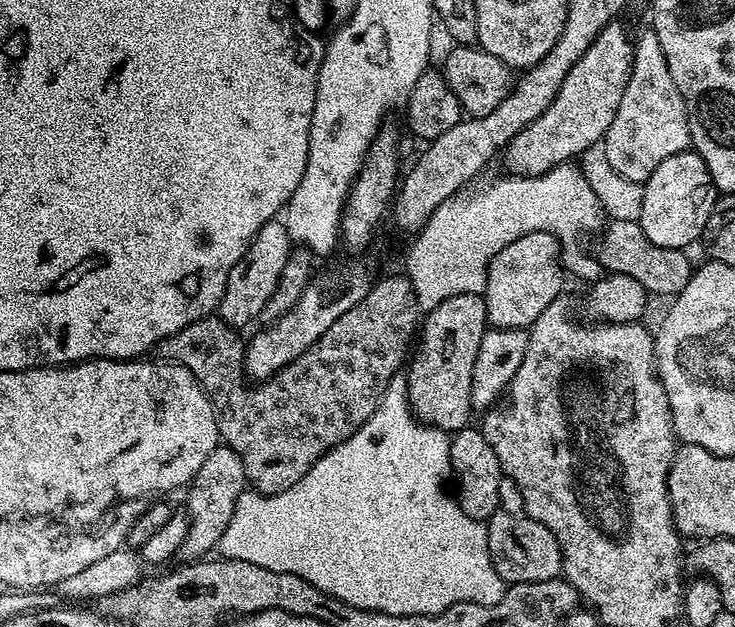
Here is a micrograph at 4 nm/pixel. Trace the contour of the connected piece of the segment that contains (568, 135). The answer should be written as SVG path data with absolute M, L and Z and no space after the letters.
M613 22L607 24L602 31L598 34L598 38L594 38L594 42L590 42L590 50L586 50L582 54L582 58L578 58L578 62L570 70L570 74L566 74L566 78L562 82L562 86L558 90L558 94L554 98L554 102L550 102L550 106L536 119L530 126L526 126L526 130L522 130L518 134L514 134L514 138L508 147L504 149L502 153L502 161L509 173L514 176L541 176L546 174L550 170L554 170L559 164L567 164L580 158L584 151L589 150L590 146L594 143L603 141L604 135L610 130L610 122L614 122L614 114L618 114L618 102L622 102L622 94L624 93L624 87L626 82L630 78L632 73L632 49L634 47L634 36L633 33L628 33L628 28L621 22Z

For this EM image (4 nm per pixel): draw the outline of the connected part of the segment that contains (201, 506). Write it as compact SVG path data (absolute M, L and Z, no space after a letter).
M217 446L210 450L210 458L202 462L202 470L194 474L192 483L187 485L188 508L186 515L188 517L188 533L186 540L180 546L179 555L185 561L191 562L209 555L208 552L217 547L226 530L230 526L230 517L234 514L236 499L246 490L248 479L246 470L242 466L242 458L227 446Z

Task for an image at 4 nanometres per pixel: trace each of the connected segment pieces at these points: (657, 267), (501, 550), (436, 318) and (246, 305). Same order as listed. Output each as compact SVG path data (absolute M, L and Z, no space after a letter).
M612 220L608 225L608 229L603 229L604 241L598 249L600 264L603 265L605 273L626 274L637 282L642 282L644 289L653 297L675 298L690 282L694 264L688 261L689 253L685 249L654 246L654 242L646 238L638 222Z
M501 510L493 514L486 522L488 549L494 570L504 579L505 585L522 582L544 582L555 580L564 567L564 556L560 553L558 538L530 517Z
M454 294L454 298L446 298L446 302L442 302L434 311L423 317L422 327L418 332L418 343L415 345L414 355L406 368L408 405L412 408L412 413L416 415L417 420L431 424L434 428L441 428L449 434L457 432L459 428L469 427L471 420L468 419L473 419L474 416L470 388L474 358L477 357L478 346L481 345L483 334L489 328L483 295Z
M283 219L268 220L254 234L246 254L228 272L228 281L220 299L218 315L221 320L237 330L243 329L243 324L255 321L259 317L262 306L270 299L270 294L278 286L278 278L282 278L282 266L286 266L286 258L292 253L294 241L286 230Z

